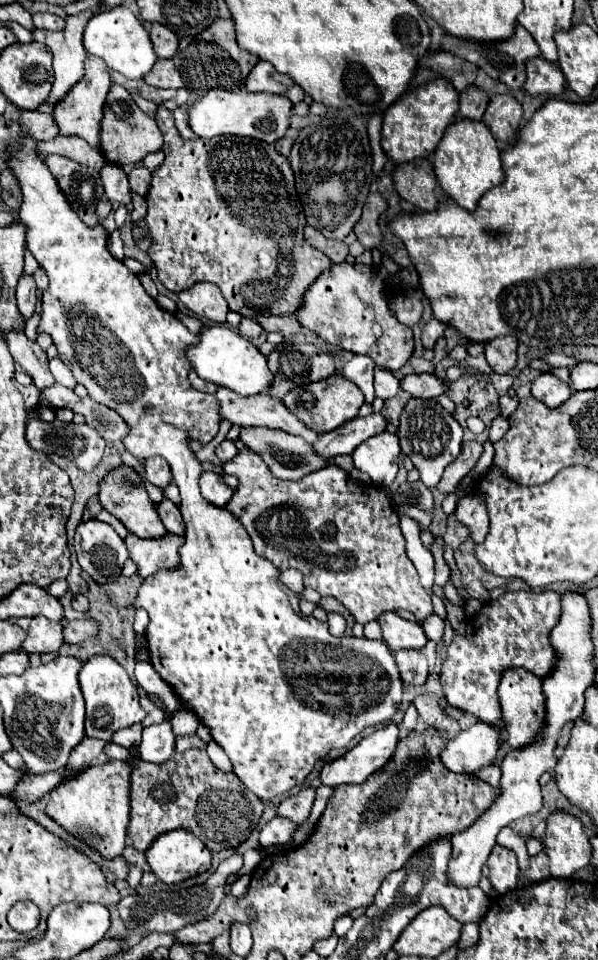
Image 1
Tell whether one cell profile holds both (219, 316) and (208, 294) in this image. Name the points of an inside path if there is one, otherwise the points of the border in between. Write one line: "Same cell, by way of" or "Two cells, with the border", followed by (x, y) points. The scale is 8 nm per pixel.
Same cell, by way of (219, 315)

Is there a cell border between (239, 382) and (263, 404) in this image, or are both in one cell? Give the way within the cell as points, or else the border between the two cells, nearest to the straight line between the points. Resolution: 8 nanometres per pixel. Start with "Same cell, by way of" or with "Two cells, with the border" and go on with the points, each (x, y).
Two cells, with the border (218, 387), (226, 387), (243, 397), (266, 392)

